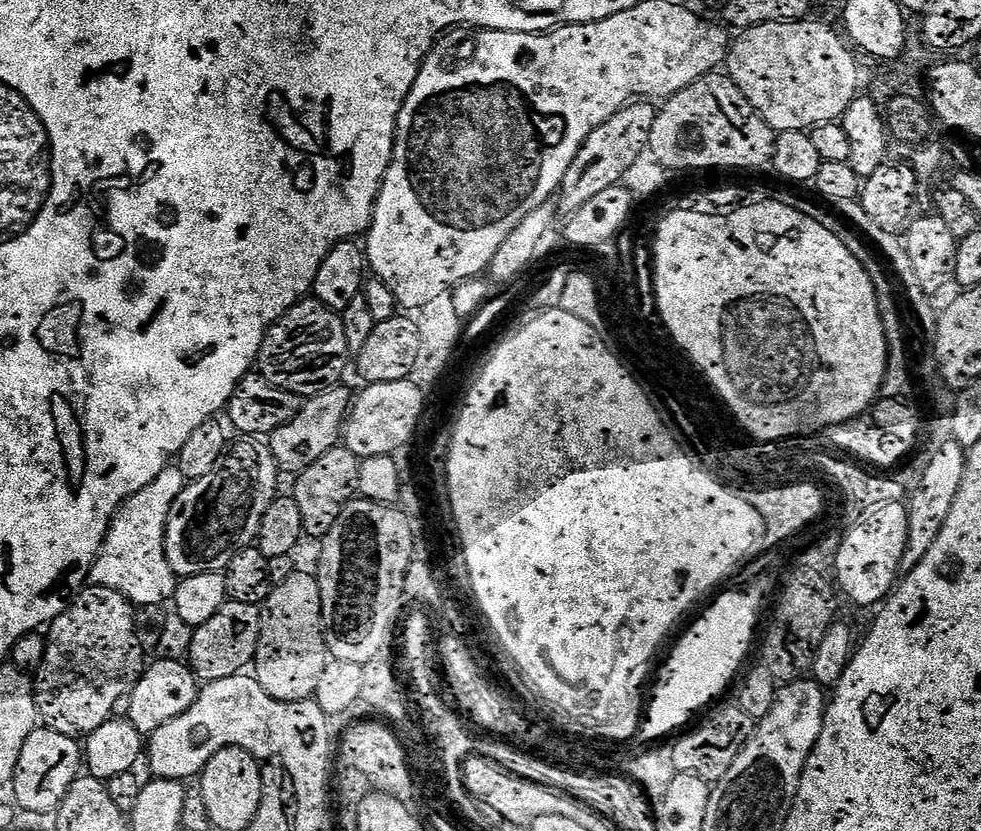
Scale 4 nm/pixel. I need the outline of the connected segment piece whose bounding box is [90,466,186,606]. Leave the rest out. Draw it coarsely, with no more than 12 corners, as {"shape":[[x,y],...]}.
{"shape":[[169,466],[120,505],[90,573],[133,606],[164,606],[164,543],[185,486]]}

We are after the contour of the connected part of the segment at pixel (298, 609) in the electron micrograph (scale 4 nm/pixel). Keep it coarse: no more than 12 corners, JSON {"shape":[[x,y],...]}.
{"shape":[[315,575],[260,608],[254,675],[282,702],[311,700],[330,657]]}

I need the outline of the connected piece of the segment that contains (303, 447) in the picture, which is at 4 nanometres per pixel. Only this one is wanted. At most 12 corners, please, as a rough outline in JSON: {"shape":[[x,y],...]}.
{"shape":[[335,384],[270,433],[277,465],[309,468],[341,443],[354,392]]}

